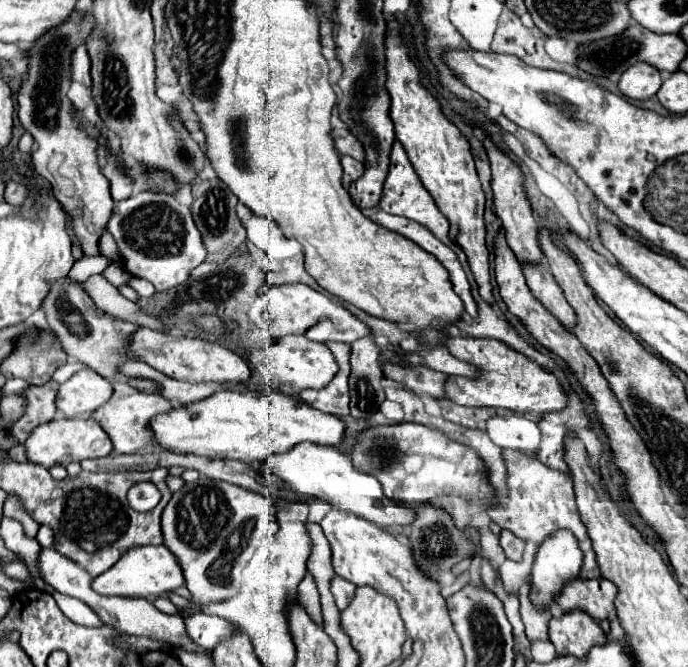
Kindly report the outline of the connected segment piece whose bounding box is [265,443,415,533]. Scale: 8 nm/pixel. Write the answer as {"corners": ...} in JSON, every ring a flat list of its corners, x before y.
{"corners":[[299,443,287,453,273,455,265,463,265,467,267,467,267,471,281,477,285,481,285,485,291,487,297,495,321,499,321,501,329,503,331,507,347,511,347,513,355,513,357,517,371,521,385,531,397,533,401,527,407,527,415,521,413,507,407,507,407,505,401,507,395,501,391,501,389,497,385,497,385,493,375,477,357,471,353,467,351,459,333,447]]}

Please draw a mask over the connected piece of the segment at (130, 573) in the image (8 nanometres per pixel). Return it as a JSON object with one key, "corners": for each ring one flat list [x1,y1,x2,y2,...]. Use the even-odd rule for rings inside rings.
{"corners":[[165,545,151,547,135,547,129,549,109,571,93,579,93,589,101,595,121,595,121,597,151,597,165,595,167,591,175,591,185,585,183,571,175,561,175,555]]}

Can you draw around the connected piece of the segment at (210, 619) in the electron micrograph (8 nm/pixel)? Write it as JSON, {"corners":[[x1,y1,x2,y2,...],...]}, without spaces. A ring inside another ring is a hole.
{"corners":[[195,613,195,617,193,615,187,617,185,625,187,625,187,635,195,643,201,643,199,647,207,651,213,651,215,645,221,645,235,631,227,619,221,619,217,615,205,615,205,613]]}

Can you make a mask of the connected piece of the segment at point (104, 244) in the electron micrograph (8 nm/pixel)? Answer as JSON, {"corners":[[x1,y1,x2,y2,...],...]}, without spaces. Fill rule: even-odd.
{"corners":[[107,231,103,233,103,237,101,237,101,241,99,241,99,249,101,249,101,255,105,255,109,261,121,261,119,249,117,249,111,233,107,233]]}

